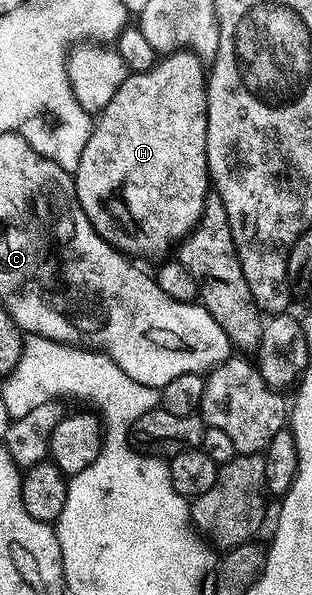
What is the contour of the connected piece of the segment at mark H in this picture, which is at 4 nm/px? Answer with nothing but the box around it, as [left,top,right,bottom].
[71,49,211,257]

